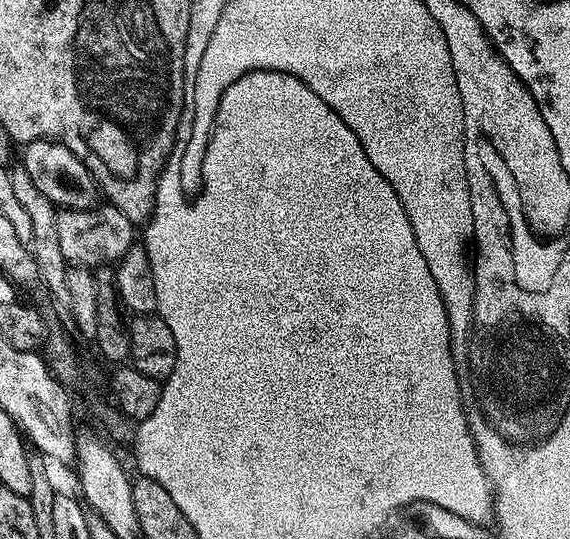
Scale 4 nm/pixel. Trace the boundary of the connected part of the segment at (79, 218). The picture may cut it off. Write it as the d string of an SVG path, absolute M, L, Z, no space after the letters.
M111 203L94 209L65 209L57 212L58 243L62 243L62 255L69 266L100 271L103 265L115 266L125 257L134 244L134 222L126 219Z

